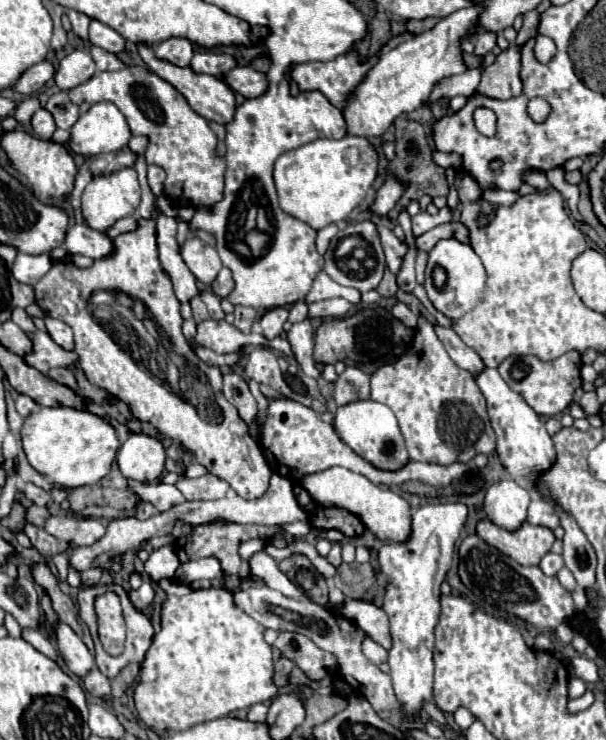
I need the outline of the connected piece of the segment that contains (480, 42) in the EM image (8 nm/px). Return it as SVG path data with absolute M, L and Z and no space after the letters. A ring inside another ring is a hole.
M481 31L481 33L475 33L471 37L473 45L475 45L475 55L477 57L485 57L493 47L495 47L495 35L493 33L487 33L487 31Z

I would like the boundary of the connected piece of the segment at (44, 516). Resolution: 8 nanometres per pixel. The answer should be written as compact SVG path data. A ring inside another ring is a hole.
M31 505L31 507L27 509L27 521L29 521L29 523L33 523L33 525L37 525L37 527L43 527L43 525L45 525L45 521L47 521L49 517L51 517L51 515L49 515L47 507Z

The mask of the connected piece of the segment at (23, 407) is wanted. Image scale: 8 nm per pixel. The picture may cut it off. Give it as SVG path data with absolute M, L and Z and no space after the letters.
M19 395L15 399L15 407L17 407L17 413L25 419L35 409L35 401L31 397L27 397L27 395Z

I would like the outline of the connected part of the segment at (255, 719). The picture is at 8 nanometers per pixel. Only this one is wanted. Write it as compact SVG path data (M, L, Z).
M259 703L259 705L253 705L249 709L249 713L247 713L245 719L249 719L251 723L263 723L265 717L267 717L267 707L263 703Z

